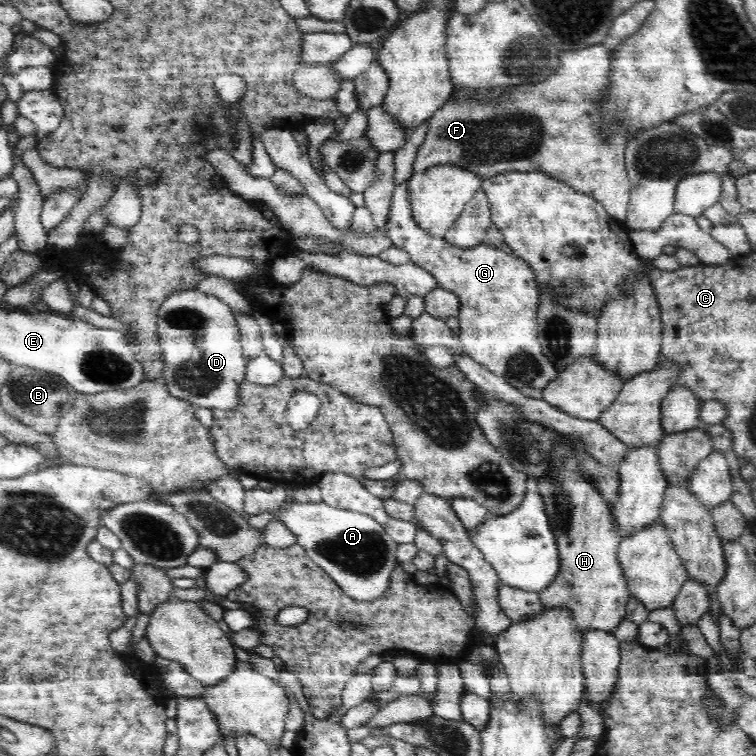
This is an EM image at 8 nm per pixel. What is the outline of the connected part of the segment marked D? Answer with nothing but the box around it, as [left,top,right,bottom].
[157,288,247,410]

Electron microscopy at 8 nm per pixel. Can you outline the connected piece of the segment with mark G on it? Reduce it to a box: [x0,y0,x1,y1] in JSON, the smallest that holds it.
[387,182,559,389]

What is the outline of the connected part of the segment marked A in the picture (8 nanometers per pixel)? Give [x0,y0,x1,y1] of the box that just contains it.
[275,502,400,602]

